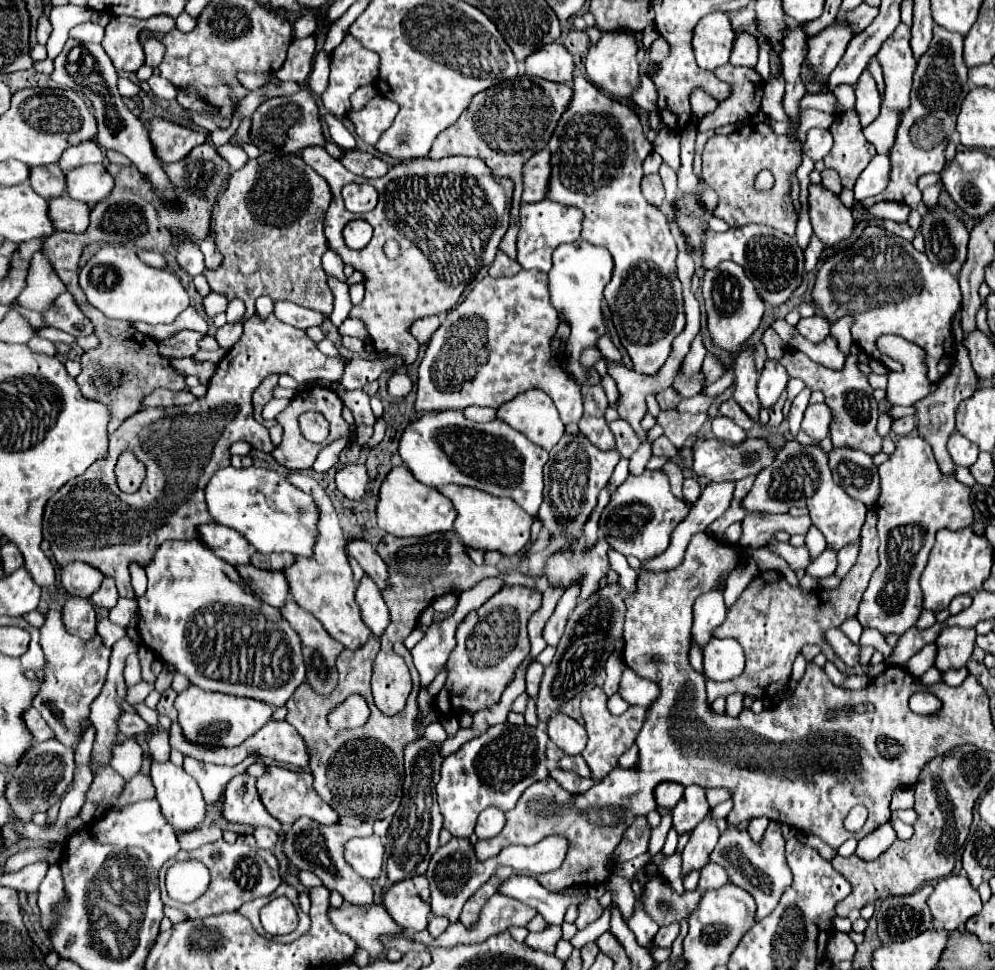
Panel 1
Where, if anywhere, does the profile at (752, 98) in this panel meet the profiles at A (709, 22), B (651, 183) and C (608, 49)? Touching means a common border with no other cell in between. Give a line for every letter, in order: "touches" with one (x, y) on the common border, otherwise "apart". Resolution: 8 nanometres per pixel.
A: touches (720, 65)
B: apart
C: apart

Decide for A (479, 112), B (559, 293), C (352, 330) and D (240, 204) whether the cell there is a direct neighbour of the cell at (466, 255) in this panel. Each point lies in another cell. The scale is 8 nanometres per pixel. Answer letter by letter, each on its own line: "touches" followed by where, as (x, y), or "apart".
A: touches (466, 156)
B: apart
C: touches (363, 325)
D: touches (330, 193)

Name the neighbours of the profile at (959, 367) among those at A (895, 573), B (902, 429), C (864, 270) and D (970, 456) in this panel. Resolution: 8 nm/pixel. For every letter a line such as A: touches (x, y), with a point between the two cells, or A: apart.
A: touches (933, 453)
B: touches (916, 423)
C: touches (951, 364)
D: touches (948, 451)

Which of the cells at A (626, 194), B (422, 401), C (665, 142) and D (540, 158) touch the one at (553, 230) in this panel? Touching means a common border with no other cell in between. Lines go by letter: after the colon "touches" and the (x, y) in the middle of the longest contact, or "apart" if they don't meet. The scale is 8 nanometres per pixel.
A: touches (569, 206)
B: touches (534, 269)
C: apart
D: touches (533, 202)

